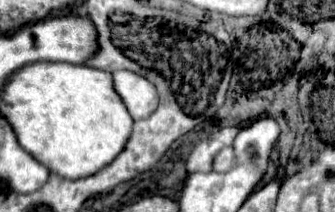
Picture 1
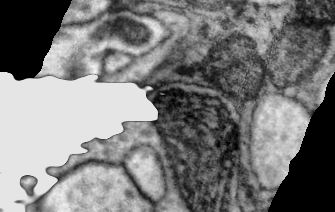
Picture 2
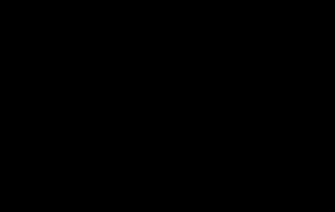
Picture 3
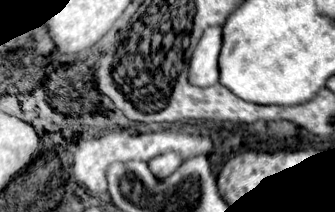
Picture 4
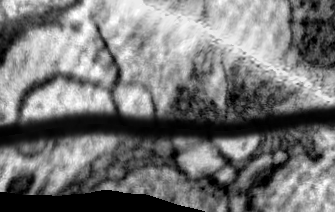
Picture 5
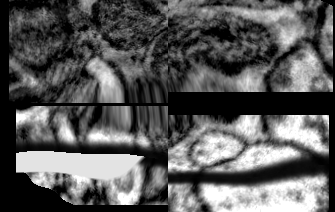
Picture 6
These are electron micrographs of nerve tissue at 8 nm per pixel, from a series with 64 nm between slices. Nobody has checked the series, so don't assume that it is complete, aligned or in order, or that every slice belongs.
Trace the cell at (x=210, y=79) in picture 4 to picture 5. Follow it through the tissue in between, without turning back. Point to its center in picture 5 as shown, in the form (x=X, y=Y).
(x=133, y=104)

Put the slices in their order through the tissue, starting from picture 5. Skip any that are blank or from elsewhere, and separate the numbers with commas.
5, 6, 1, 2, 4

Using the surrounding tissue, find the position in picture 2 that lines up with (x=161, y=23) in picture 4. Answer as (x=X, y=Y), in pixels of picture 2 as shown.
(x=204, y=170)

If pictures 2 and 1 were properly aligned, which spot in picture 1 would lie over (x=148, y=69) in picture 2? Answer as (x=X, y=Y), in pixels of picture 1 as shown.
(x=221, y=131)

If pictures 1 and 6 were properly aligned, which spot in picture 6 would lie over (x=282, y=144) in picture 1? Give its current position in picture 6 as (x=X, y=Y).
(x=81, y=82)

